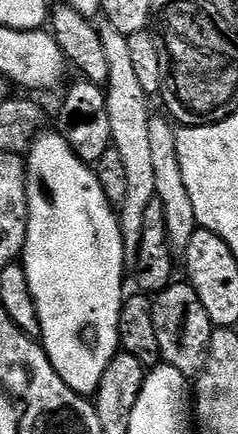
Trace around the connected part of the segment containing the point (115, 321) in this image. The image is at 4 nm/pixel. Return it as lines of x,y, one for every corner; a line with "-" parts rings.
47,131
39,135
33,141
29,149
30,160
28,156
28,183
26,186
26,199
28,201
28,219
26,222
26,246
22,250
20,257
21,263
28,274
28,284
34,295
34,301
38,307
38,320
40,323
40,340
44,345
46,352
57,370
65,378
69,385
72,385
78,392
83,394
97,393
100,382
104,378
104,370
112,362
112,358
118,355
122,339
122,310
124,301
127,299
128,292
126,288
126,240
122,237
124,225
116,211
115,205
106,196
106,191
102,185
101,178
97,171
87,161
75,151
73,145
65,135
58,132

